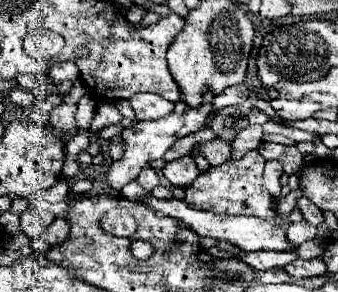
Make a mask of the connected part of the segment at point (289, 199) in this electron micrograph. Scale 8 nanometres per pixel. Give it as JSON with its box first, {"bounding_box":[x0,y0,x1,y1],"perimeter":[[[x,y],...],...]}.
{"bounding_box":[278,188,302,218],"perimeter":[[[302,188],[298,190],[292,190],[278,205],[278,212],[280,213],[280,218],[288,218],[291,211],[296,207],[296,202],[298,198],[302,196]]]}

